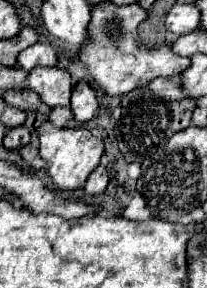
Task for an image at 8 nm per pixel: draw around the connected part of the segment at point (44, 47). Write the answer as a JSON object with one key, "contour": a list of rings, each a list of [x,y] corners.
{"contour":[[[37,42],[29,48],[25,48],[19,56],[17,56],[17,66],[25,68],[27,72],[37,68],[37,66],[53,66],[57,62],[57,52],[51,44],[43,44]]]}

